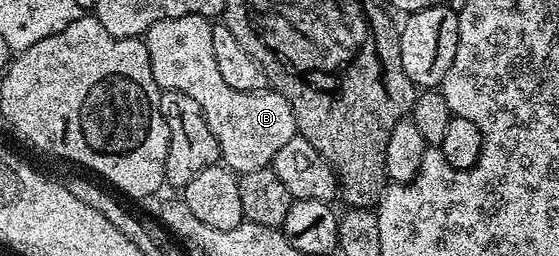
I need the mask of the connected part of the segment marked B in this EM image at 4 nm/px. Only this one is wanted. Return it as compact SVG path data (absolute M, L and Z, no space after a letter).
M208 16L165 17L165 21L157 21L148 29L145 42L153 81L163 91L185 93L201 105L205 125L217 137L222 166L230 171L244 175L270 167L277 152L297 134L293 109L282 93L274 89L241 93L241 89L232 89L223 80L213 53L213 23Z

